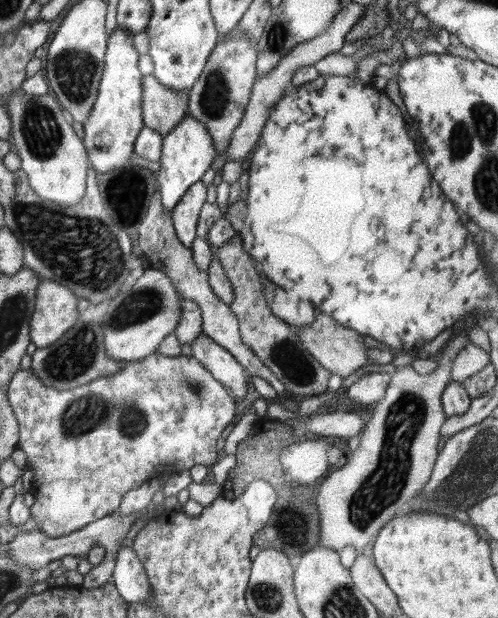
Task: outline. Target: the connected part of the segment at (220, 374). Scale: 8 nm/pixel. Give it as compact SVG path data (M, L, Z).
M200 334L192 344L192 357L240 401L248 394L248 373L224 347Z

